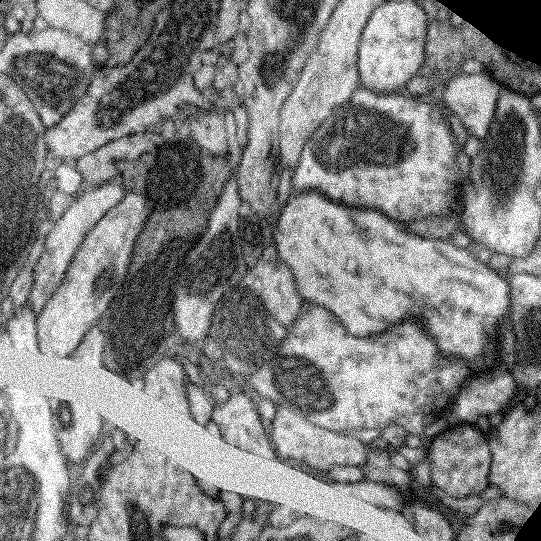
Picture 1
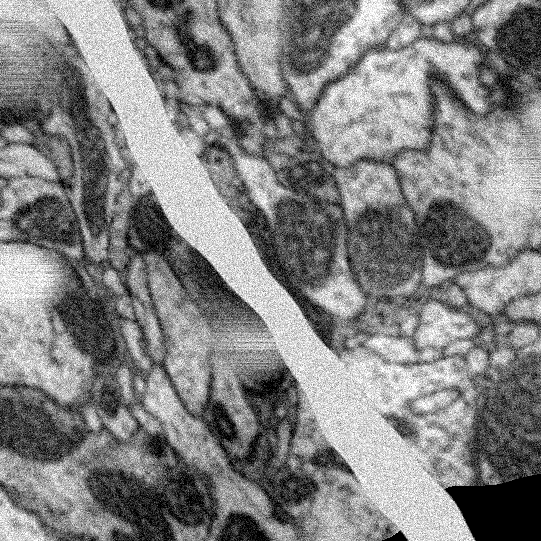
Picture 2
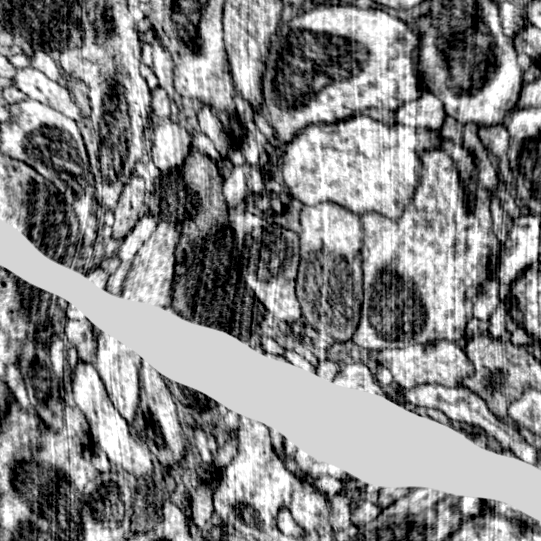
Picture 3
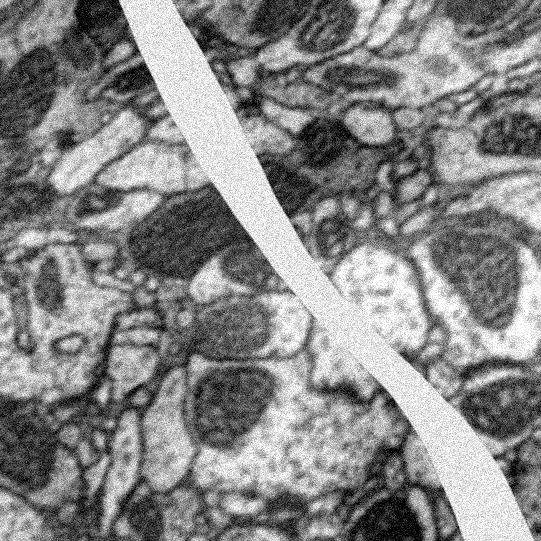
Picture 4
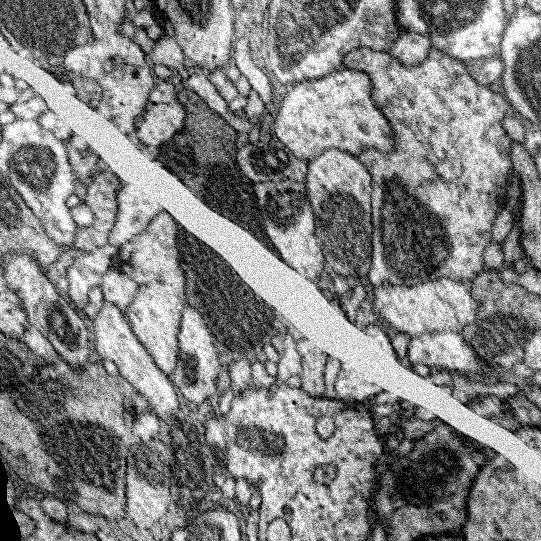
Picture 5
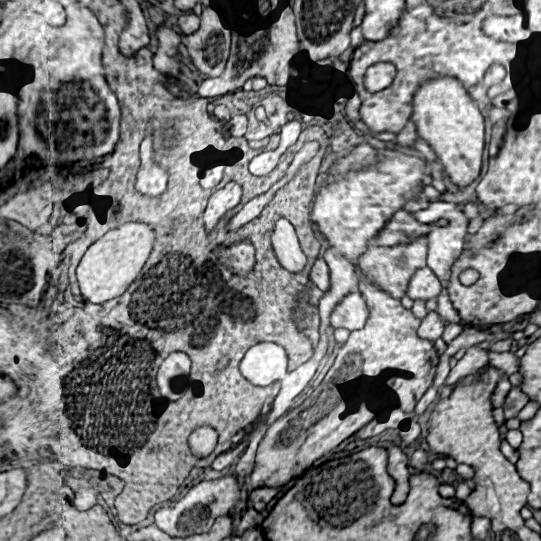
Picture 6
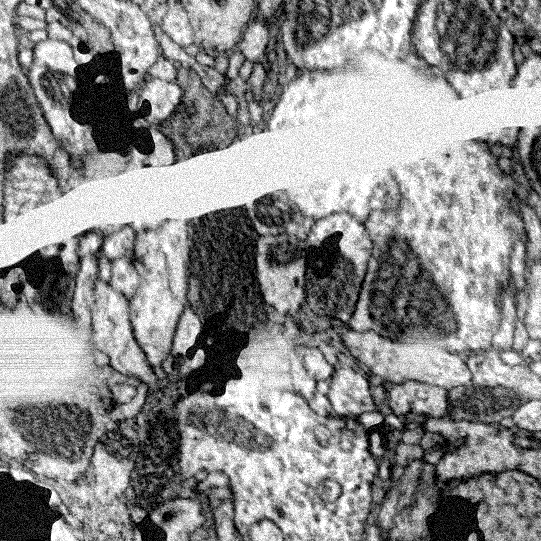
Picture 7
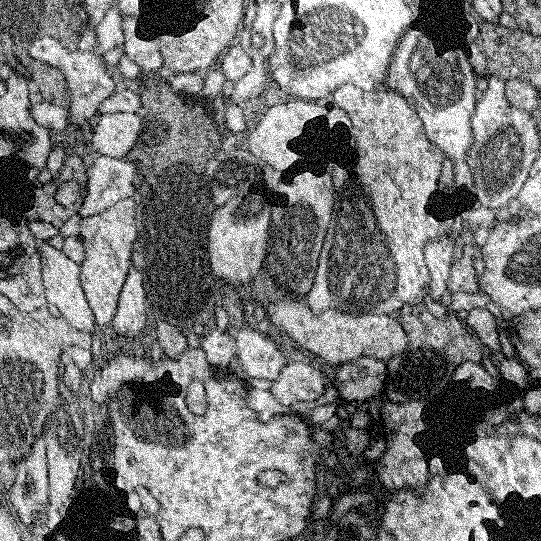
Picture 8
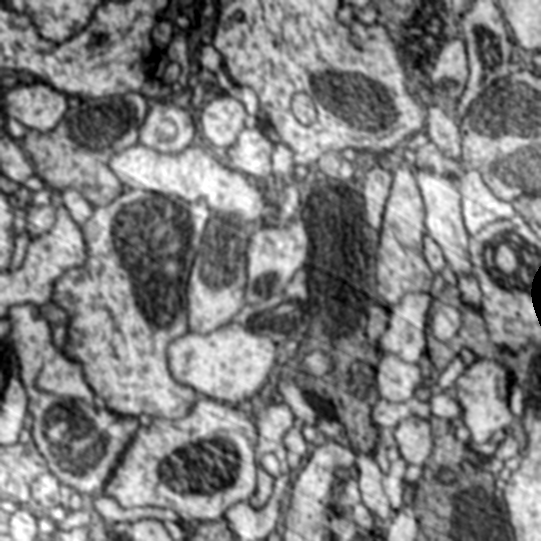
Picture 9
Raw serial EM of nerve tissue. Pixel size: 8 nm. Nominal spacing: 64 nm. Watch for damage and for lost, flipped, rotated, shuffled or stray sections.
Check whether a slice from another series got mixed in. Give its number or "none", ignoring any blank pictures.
6

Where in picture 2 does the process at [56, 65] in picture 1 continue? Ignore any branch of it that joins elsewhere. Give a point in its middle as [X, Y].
[34, 210]

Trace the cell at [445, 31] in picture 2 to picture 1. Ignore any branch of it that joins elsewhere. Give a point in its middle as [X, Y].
[482, 255]

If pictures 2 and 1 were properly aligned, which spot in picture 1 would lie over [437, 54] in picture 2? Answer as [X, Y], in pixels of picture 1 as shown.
[454, 272]

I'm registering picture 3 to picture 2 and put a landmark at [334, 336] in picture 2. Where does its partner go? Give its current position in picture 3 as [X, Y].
[264, 331]

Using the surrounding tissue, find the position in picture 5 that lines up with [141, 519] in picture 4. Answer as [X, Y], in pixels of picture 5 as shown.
[505, 335]

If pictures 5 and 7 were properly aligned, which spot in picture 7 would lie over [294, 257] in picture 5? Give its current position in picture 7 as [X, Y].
[276, 302]

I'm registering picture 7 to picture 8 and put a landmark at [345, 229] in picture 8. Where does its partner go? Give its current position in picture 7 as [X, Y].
[385, 271]

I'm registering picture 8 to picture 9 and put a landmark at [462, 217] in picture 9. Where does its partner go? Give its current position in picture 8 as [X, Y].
[39, 274]

